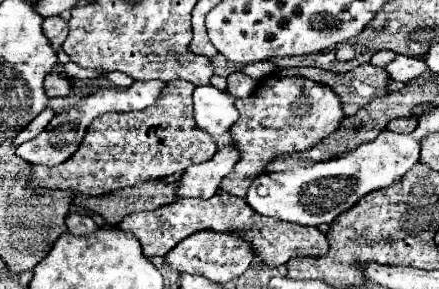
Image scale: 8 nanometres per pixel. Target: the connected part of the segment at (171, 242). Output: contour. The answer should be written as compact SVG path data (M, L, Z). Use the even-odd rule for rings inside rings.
M218 192L216 196L202 200L202 198L180 198L174 204L160 206L152 212L136 212L132 216L126 216L122 224L118 224L120 230L132 232L140 244L146 256L164 256L170 252L180 240L200 232L200 230L212 230L212 232L234 232L242 236L246 242L252 244L254 256L262 260L264 266L268 268L278 268L286 264L292 258L298 256L324 256L328 254L328 242L326 234L320 232L318 228L310 226L300 226L300 224L290 224L282 222L276 218L260 216L254 212L244 198L228 196L224 192Z

